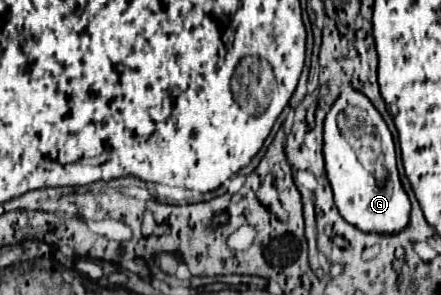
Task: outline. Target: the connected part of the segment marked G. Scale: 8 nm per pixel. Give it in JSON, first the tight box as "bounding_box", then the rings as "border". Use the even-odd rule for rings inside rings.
{"bounding_box":[323,93,409,233],"border":[[[341,93],[337,97],[337,101],[333,103],[333,107],[329,109],[327,117],[325,117],[325,125],[323,125],[323,157],[325,157],[325,173],[327,179],[331,183],[333,189],[333,197],[335,197],[335,205],[339,209],[339,215],[349,221],[351,225],[357,225],[357,229],[361,231],[375,231],[375,233],[397,233],[401,229],[405,229],[405,225],[409,223],[409,197],[401,187],[399,181],[399,173],[397,173],[397,159],[395,159],[395,145],[393,145],[393,137],[383,121],[383,117],[379,115],[379,111],[373,107],[373,103],[365,97],[365,95],[357,95],[357,93]],[[347,105],[359,105],[361,109],[367,109],[367,113],[371,113],[371,123],[377,129],[377,139],[381,141],[381,153],[383,153],[383,167],[385,167],[385,175],[381,179],[377,179],[375,175],[371,175],[355,157],[355,151],[351,149],[351,145],[341,137],[339,129],[337,129],[337,115],[347,107]]]}

